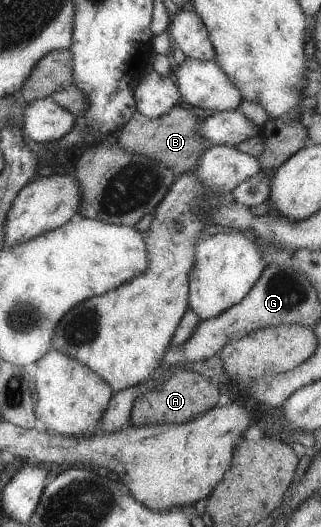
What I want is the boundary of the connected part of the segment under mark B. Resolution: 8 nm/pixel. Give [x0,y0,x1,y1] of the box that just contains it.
[117,105,212,176]

